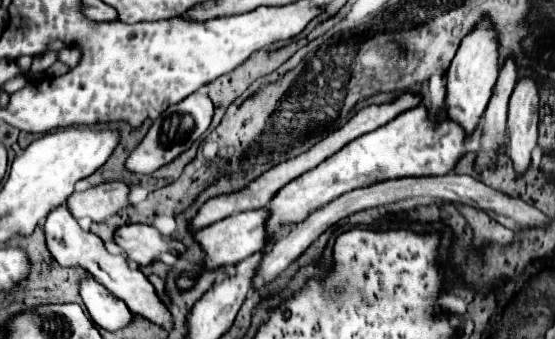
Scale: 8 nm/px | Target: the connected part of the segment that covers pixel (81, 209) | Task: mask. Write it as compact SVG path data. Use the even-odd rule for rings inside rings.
M104 182L82 192L74 192L66 206L76 220L88 216L94 222L102 222L128 206L128 192L130 188L124 182Z

